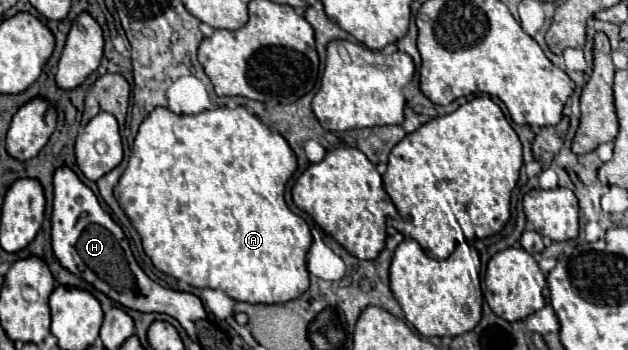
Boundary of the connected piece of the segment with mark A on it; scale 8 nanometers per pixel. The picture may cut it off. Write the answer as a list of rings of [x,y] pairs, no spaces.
[[[243,106],[215,108],[215,110],[193,114],[193,116],[173,114],[167,108],[155,108],[139,126],[129,164],[127,164],[119,184],[115,186],[115,198],[121,204],[127,218],[131,220],[131,224],[135,226],[135,230],[139,232],[139,236],[143,240],[143,250],[151,258],[151,262],[155,264],[157,270],[173,276],[175,280],[187,282],[195,288],[223,290],[233,300],[241,300],[241,302],[249,302],[249,304],[279,304],[279,302],[289,302],[293,298],[299,298],[309,288],[309,272],[307,272],[305,256],[307,256],[307,250],[309,250],[313,238],[311,238],[307,222],[301,216],[293,214],[283,198],[285,184],[291,178],[291,174],[295,172],[295,168],[297,168],[297,158],[295,158],[293,150],[289,150],[289,144],[285,142],[285,138],[281,138],[281,134],[277,134],[275,130],[271,130],[269,126],[259,122],[259,118],[249,114]]]

